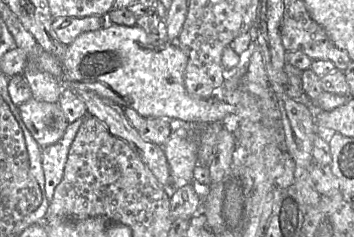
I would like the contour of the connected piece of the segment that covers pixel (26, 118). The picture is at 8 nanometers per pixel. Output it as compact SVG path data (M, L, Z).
M30 98L20 104L18 110L24 125L41 148L57 143L69 124L58 102Z

